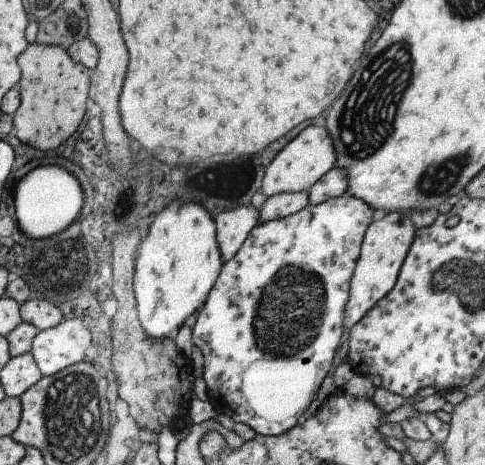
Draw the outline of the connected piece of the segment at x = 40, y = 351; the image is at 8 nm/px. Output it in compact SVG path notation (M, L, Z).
M75 317L66 318L54 327L39 330L31 341L30 353L40 375L51 376L75 363L83 362L85 351L91 341L91 333L86 325L83 325L83 321Z

